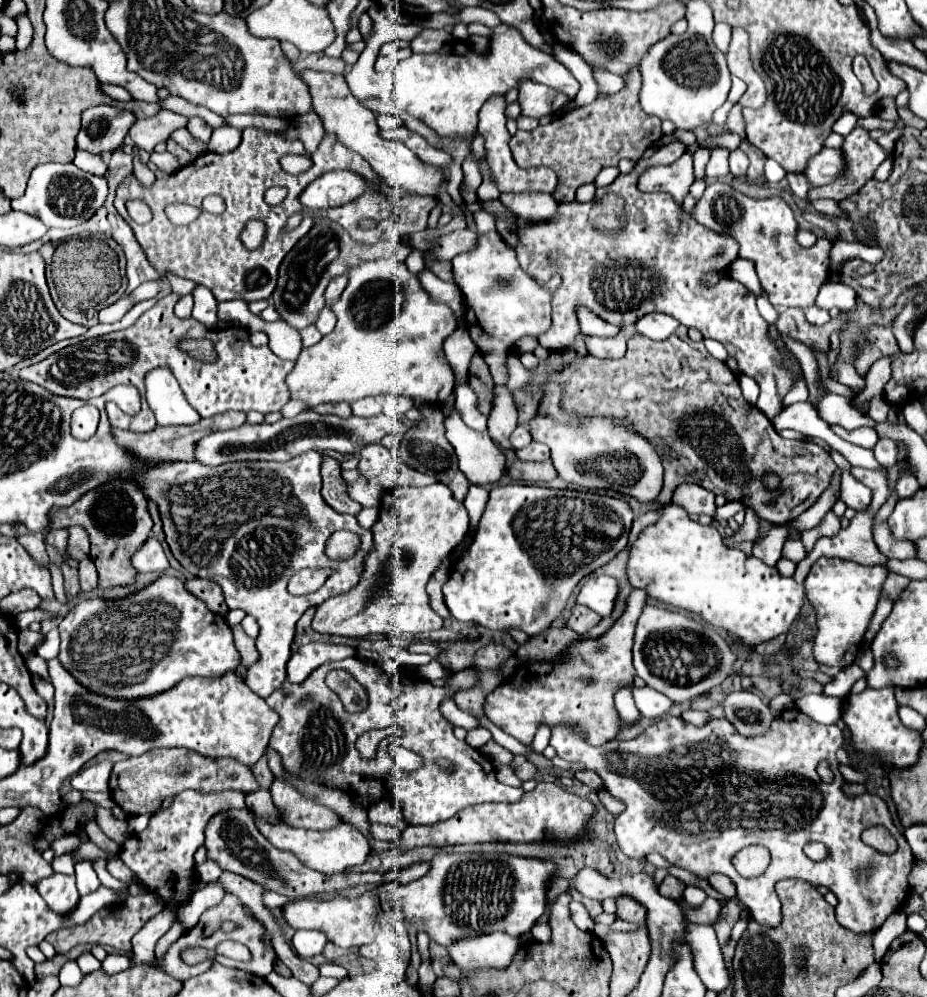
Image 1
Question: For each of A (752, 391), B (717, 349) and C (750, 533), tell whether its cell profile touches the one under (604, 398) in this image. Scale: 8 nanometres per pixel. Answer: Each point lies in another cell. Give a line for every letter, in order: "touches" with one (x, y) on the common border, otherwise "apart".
A: touches (742, 393)
B: touches (718, 360)
C: touches (754, 512)

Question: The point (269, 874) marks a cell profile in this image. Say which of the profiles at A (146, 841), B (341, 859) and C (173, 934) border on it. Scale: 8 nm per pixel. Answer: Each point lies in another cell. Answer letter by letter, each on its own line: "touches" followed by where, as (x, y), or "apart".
A: touches (213, 817)
B: touches (290, 852)
C: apart

